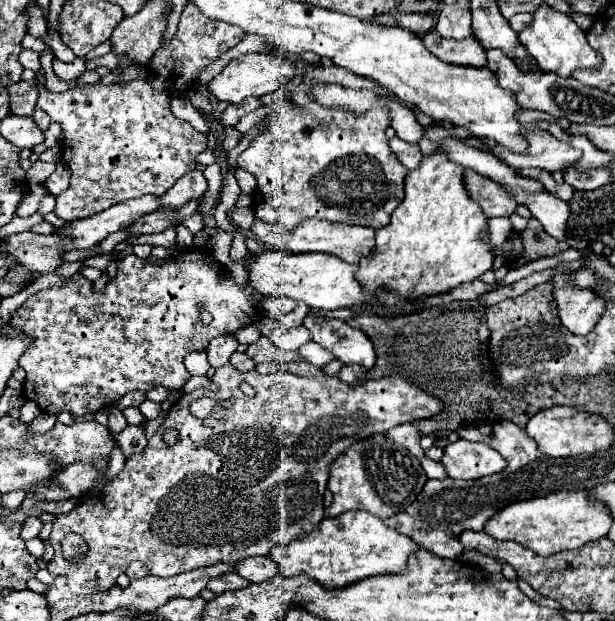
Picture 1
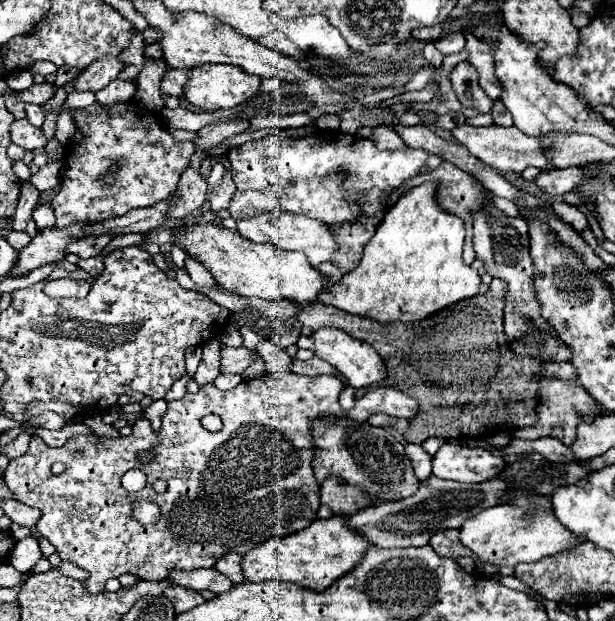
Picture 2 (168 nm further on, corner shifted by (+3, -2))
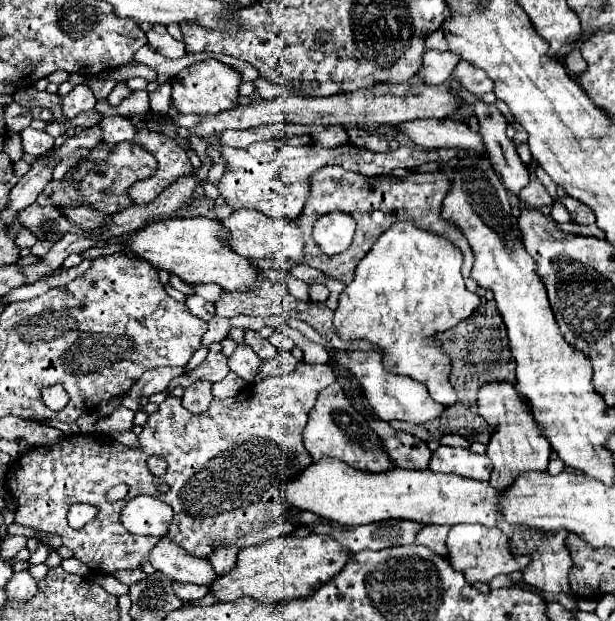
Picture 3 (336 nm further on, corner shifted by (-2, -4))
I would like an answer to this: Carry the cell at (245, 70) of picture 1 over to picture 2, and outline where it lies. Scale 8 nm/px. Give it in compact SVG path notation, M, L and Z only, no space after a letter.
M200 65L190 71L190 81L186 83L184 97L202 111L218 111L218 109L234 109L242 103L252 101L260 91L262 79L244 73L244 69L236 69L236 65Z

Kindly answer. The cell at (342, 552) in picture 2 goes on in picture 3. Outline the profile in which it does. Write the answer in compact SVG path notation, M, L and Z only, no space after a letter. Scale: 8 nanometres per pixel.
M309 533L307 537L275 537L265 543L253 545L239 549L237 553L237 563L231 573L221 575L213 581L213 587L209 587L211 595L219 603L229 603L239 597L251 597L257 599L259 603L277 603L277 601L289 601L289 599L299 599L299 597L309 597L313 595L321 585L331 581L349 561L349 551L341 547L331 535L315 535Z

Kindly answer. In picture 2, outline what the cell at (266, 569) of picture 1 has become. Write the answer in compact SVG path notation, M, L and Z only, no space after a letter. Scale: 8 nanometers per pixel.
M228 553L228 555L224 555L222 559L218 559L218 563L216 563L216 569L218 569L222 575L226 575L228 579L232 579L234 585L236 585L236 583L244 583L244 573L242 573L242 569L240 569L240 559L242 559L242 555L238 555L238 553Z

